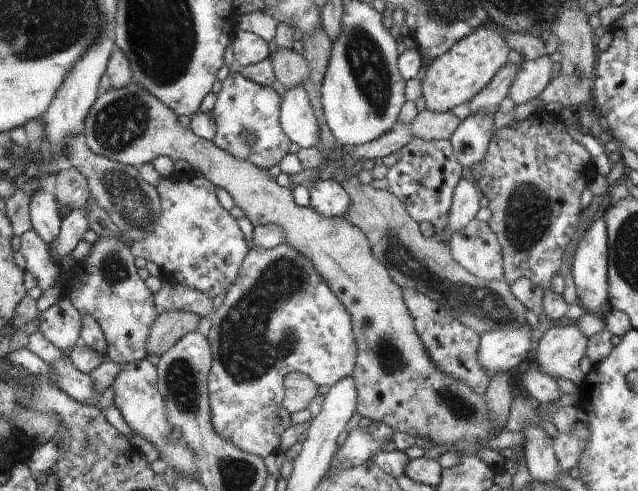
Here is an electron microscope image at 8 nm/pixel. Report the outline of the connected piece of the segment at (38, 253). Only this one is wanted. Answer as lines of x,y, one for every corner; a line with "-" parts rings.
32,228
21,236
20,252
27,260
27,269
37,278
39,288
45,291
53,286
61,272
50,257
50,246

